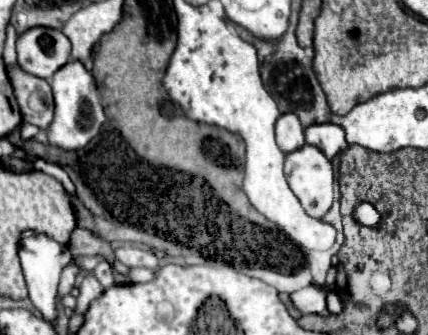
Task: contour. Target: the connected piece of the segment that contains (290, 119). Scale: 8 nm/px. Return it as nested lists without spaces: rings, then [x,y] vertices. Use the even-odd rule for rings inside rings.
[[[283,113],[277,119],[275,125],[275,135],[277,135],[277,143],[285,153],[291,153],[295,149],[299,149],[305,143],[305,133],[303,133],[303,125],[297,117],[297,113]]]

